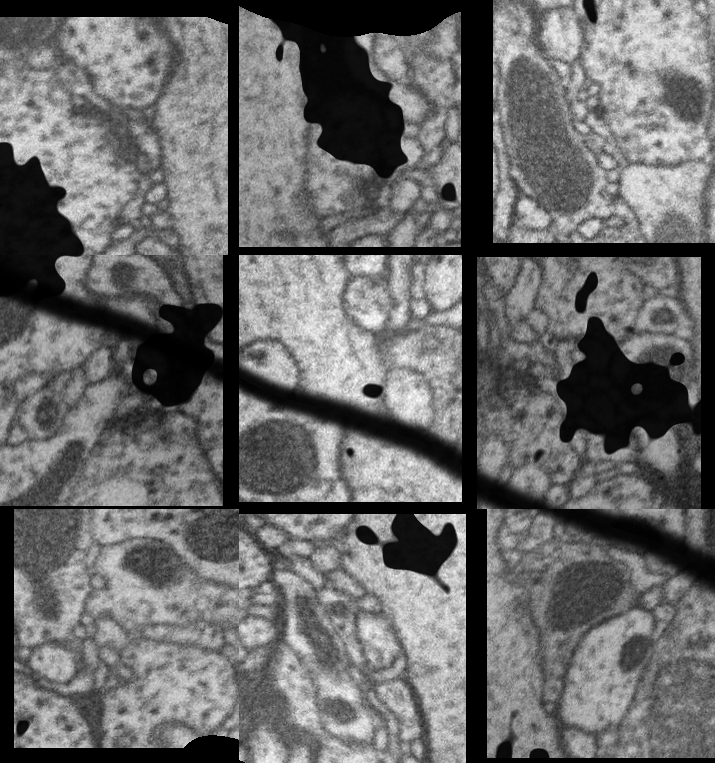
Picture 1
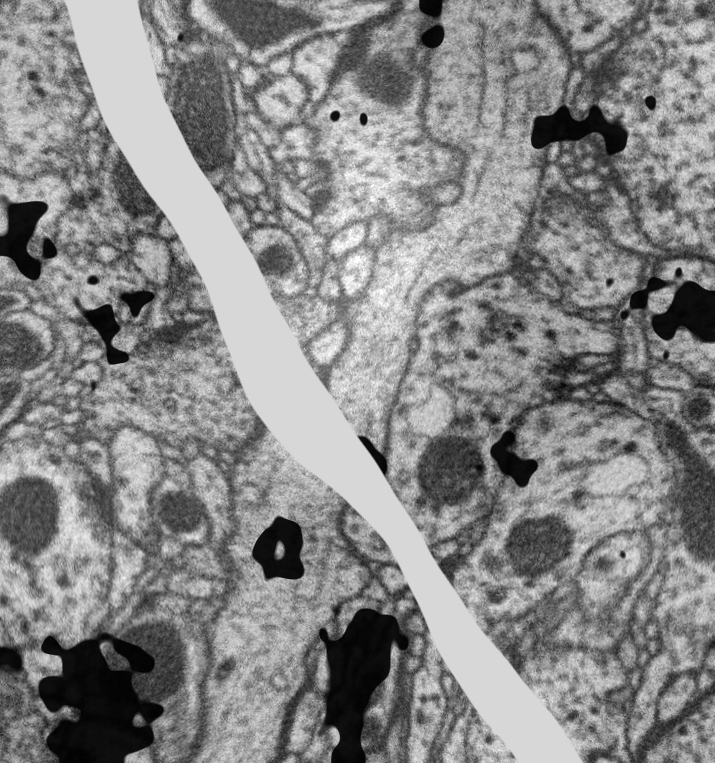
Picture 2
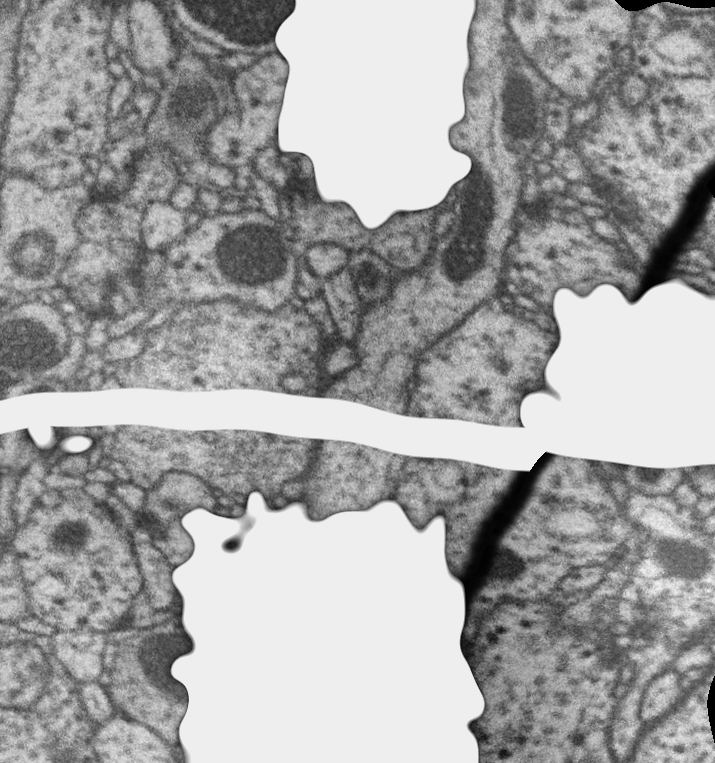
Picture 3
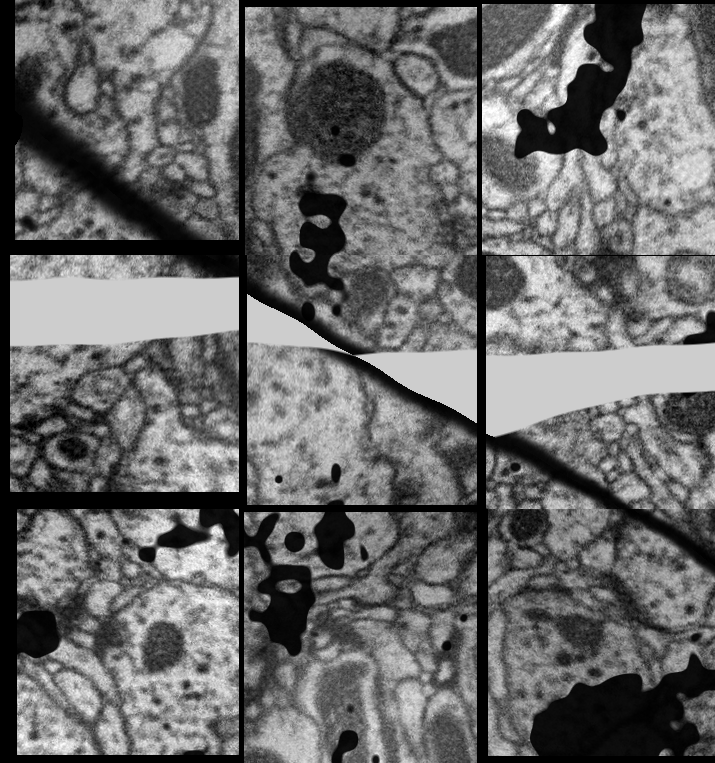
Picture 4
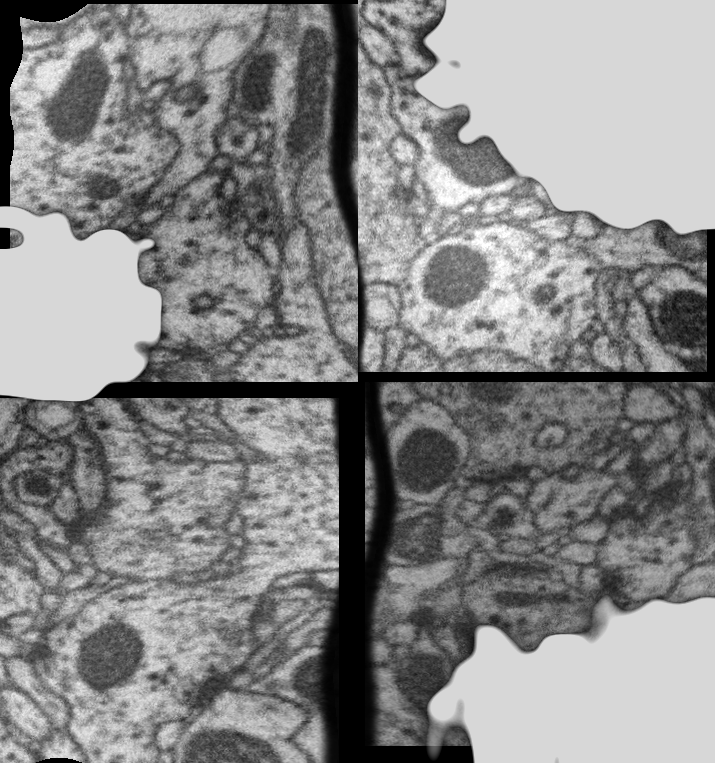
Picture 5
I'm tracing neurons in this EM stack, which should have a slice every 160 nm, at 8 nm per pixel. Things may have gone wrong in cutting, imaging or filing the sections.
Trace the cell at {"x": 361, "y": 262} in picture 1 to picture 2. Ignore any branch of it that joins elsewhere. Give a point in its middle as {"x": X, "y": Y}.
{"x": 347, "y": 240}

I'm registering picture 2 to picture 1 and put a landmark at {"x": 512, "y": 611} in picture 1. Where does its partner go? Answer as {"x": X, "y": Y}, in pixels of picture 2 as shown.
{"x": 223, "y": 644}

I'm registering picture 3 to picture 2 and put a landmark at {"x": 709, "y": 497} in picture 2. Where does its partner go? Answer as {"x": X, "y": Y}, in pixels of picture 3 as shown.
{"x": 672, "y": 547}

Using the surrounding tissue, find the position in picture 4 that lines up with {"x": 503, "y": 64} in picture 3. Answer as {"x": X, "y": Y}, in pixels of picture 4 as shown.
{"x": 208, "y": 59}

